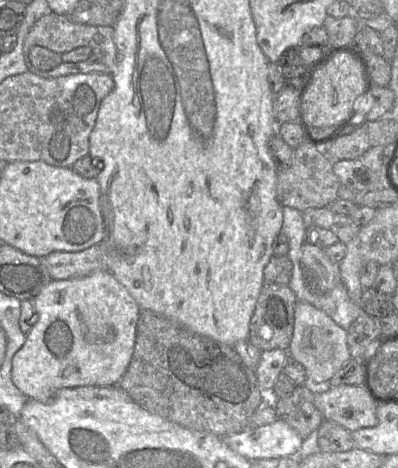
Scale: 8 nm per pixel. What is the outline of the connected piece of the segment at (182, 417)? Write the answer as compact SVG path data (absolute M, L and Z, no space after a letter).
M150 310L140 311L134 352L118 387L151 413L186 428L210 432L221 438L256 428L251 426L251 418L263 406L261 389L254 372L243 363L233 347L193 333Z

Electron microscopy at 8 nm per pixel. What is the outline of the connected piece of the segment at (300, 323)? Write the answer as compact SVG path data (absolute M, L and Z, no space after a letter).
M302 301L295 305L293 333L287 352L304 367L306 374L304 386L309 389L328 385L334 374L351 359L346 330L338 326L325 312Z

